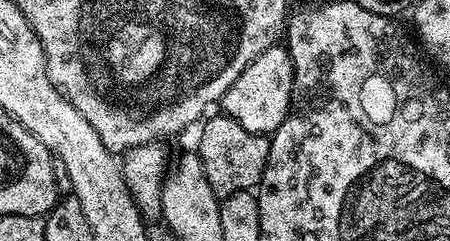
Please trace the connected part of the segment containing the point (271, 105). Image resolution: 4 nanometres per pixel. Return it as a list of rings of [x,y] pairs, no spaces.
[[[277,45],[266,49],[226,89],[226,93],[218,104],[219,110],[228,115],[242,129],[250,129],[250,133],[271,136],[273,131],[282,125],[282,121],[288,116],[288,106],[292,100],[292,58],[288,56],[287,46]]]

